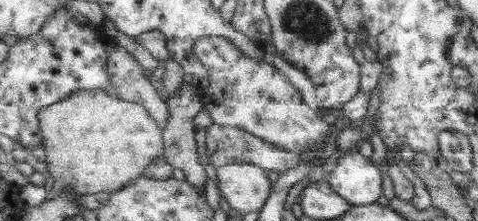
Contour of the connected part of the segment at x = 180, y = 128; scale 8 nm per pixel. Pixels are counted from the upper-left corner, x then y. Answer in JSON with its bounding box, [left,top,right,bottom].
[163,83,207,195]

